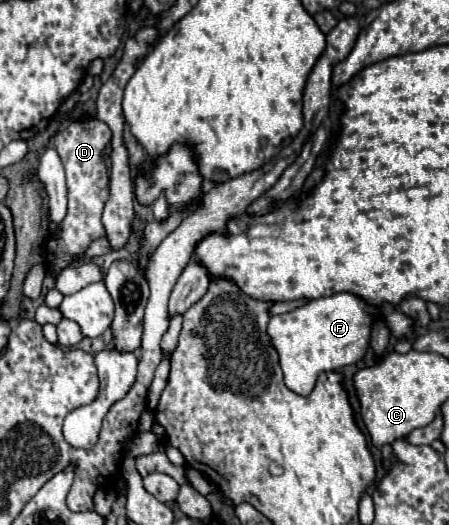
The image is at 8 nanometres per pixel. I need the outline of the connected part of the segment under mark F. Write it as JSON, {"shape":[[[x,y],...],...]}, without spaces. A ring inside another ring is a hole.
{"shape":[[[337,293],[331,297],[311,299],[307,305],[295,311],[271,317],[267,333],[279,353],[285,385],[293,393],[305,397],[309,395],[309,391],[313,391],[319,373],[335,371],[345,365],[357,363],[367,351],[369,335],[377,319],[381,319],[389,327],[391,335],[397,339],[411,337],[415,333],[413,319],[401,313],[395,305],[369,305],[353,293]]]}

